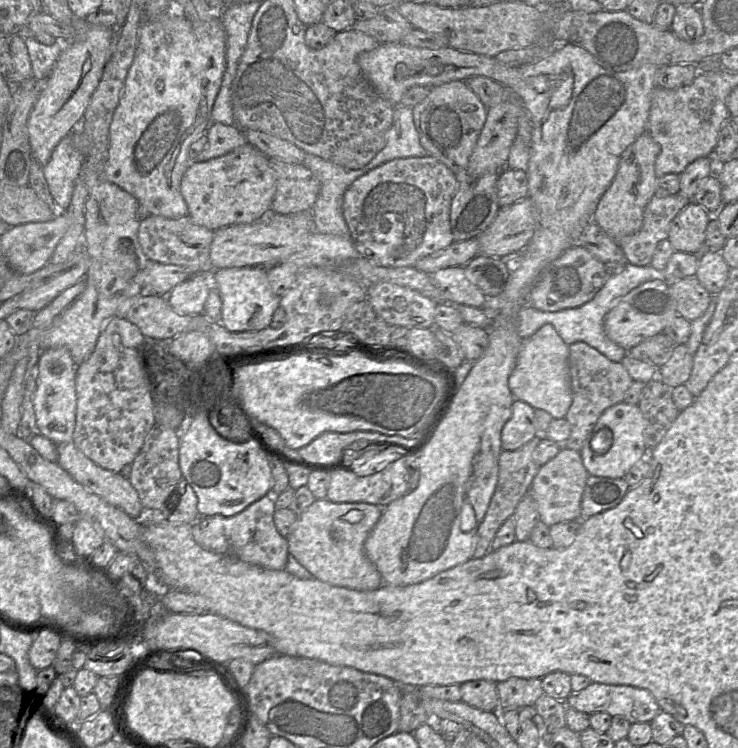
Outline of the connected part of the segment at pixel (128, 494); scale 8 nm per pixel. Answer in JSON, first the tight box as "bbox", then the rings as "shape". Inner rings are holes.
{"bbox":[57,441,143,518],"shape":[[[72,441],[57,444],[57,451],[57,463],[62,469],[69,473],[77,483],[100,496],[110,505],[123,510],[131,518],[142,518],[143,506],[137,491],[131,485],[128,478],[123,477],[120,473],[115,473],[100,467],[79,451]]]}

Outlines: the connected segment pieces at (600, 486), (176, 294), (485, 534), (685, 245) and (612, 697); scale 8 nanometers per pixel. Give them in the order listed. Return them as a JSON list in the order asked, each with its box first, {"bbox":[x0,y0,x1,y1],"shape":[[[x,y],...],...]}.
[{"bbox":[581,475,629,520],"shape":[[[589,475],[581,501],[581,520],[617,506],[629,488],[624,478]]]},{"bbox":[167,273,212,315],"shape":[[[196,273],[175,286],[167,295],[167,301],[180,315],[202,314],[212,287],[207,273]]]},{"bbox":[473,434,543,559],"shape":[[[539,434],[514,451],[501,450],[499,456],[498,481],[486,514],[476,534],[475,550],[473,553],[474,559],[484,557],[491,550],[491,543],[498,529],[506,519],[512,517],[521,499],[529,493],[532,481],[540,468],[534,458],[534,452],[542,437],[543,435]]]},{"bbox":[667,201,712,255],"shape":[[[690,201],[670,224],[667,239],[674,250],[699,255],[712,216],[704,207]]]},{"bbox":[565,682,661,724],"shape":[[[591,682],[578,693],[571,693],[565,705],[587,715],[598,712],[620,716],[631,724],[650,723],[661,711],[645,689],[630,685]]]}]

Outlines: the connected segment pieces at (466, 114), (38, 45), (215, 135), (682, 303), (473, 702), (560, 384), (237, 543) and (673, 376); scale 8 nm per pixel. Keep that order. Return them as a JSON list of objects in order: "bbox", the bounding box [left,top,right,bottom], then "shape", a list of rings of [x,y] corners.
[{"bbox":[412,80,487,176],"shape":[[[455,80],[430,87],[427,97],[412,110],[420,143],[428,155],[442,162],[457,176],[463,176],[485,124],[487,107],[464,80]]]},{"bbox":[24,37,67,80],"shape":[[[25,37],[24,42],[31,60],[33,78],[46,80],[67,43],[62,38],[56,38],[54,44],[45,45],[34,37]]]},{"bbox":[193,122,247,162],"shape":[[[211,122],[207,131],[207,144],[193,161],[203,162],[223,156],[245,145],[247,142],[242,130],[234,125]]]},{"bbox":[668,277,711,321],"shape":[[[694,277],[668,282],[669,291],[676,302],[678,315],[693,321],[706,311],[711,294]]]},{"bbox":[460,680,499,712],"shape":[[[473,680],[460,685],[461,701],[486,712],[499,712],[499,697],[496,683],[488,680]]]},{"bbox":[508,324,573,419],"shape":[[[546,324],[522,340],[515,367],[508,379],[508,386],[515,400],[524,401],[534,409],[545,410],[554,419],[566,416],[573,400],[569,346],[552,325]]]},{"bbox":[192,492,288,570],"shape":[[[270,492],[249,505],[242,512],[231,516],[201,516],[192,524],[194,541],[209,552],[236,557],[246,563],[268,569],[285,570],[288,559],[288,541],[274,524],[275,497]]]},{"bbox":[657,344,693,388],"shape":[[[676,344],[670,358],[657,369],[658,378],[668,388],[685,384],[693,368],[693,355],[686,344]]]}]

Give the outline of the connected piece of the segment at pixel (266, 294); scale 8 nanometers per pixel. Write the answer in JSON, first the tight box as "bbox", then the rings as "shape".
{"bbox":[214,266,281,332],"shape":[[[245,266],[214,269],[214,272],[214,287],[222,300],[220,323],[230,332],[260,331],[269,327],[274,312],[280,307],[281,296],[272,291],[267,269]]]}

